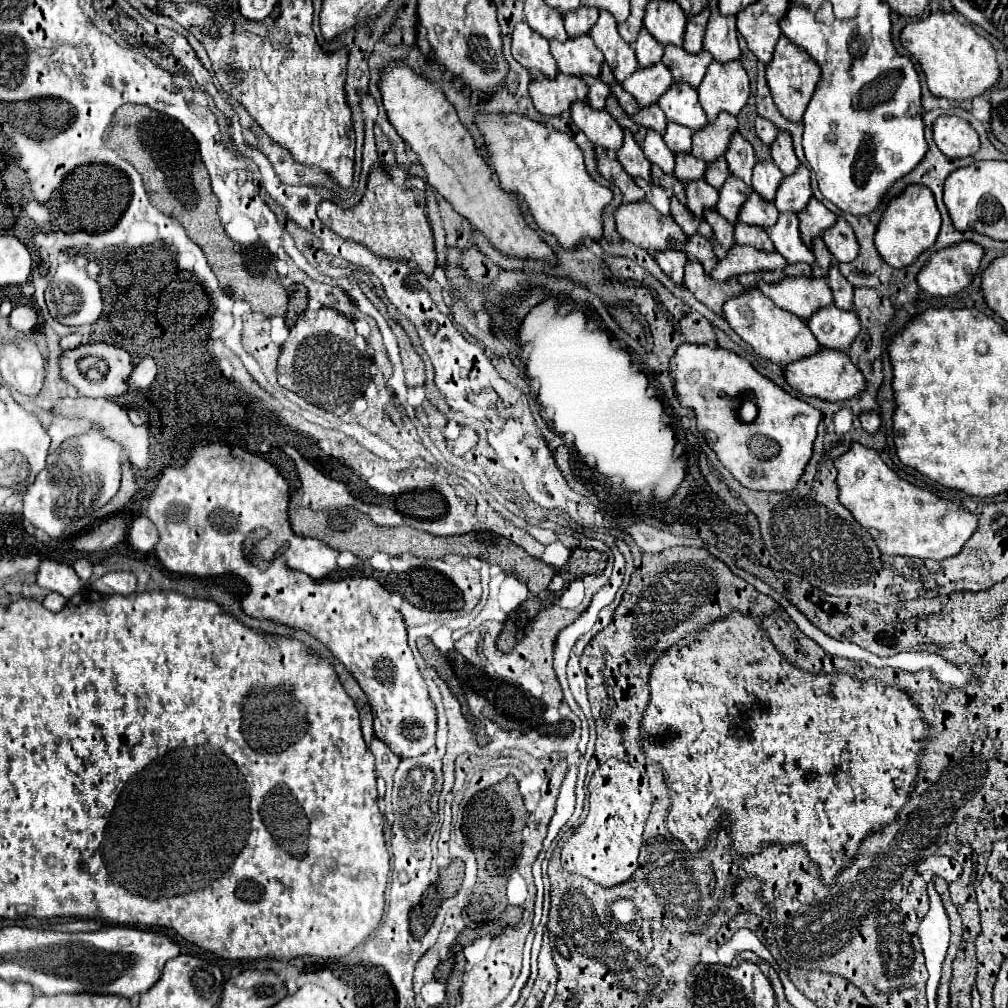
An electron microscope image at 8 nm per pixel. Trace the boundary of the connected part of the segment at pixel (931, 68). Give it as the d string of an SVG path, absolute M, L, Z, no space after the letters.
M932 13L928 19L910 23L902 29L902 45L918 59L932 95L948 101L966 101L984 95L1000 81L1000 67L994 57L994 47L980 37L970 25L960 23L950 13Z

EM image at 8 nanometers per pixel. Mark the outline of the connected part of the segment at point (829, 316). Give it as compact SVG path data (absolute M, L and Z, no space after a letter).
M834 305L820 309L812 321L808 321L816 341L832 351L848 351L860 333L860 321L854 311L842 311Z

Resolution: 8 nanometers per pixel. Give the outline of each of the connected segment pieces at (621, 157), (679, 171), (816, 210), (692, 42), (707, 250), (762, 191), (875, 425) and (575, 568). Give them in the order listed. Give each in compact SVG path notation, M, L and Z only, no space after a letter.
M624 131L624 145L622 145L622 149L620 149L620 153L618 153L618 161L622 163L622 167L624 167L624 171L630 175L630 177L640 177L640 179L644 179L644 181L650 181L652 177L650 177L650 161L644 157L644 153L642 153L642 149L638 147L638 143L634 141L634 137L632 137L632 133L626 133Z
M676 155L676 169L674 175L684 183L692 183L692 181L700 181L706 177L706 163L704 161L696 161L696 157L688 155L688 157L678 157Z
M812 199L798 213L798 219L800 219L800 237L808 249L812 249L812 241L816 237L824 235L824 229L830 229L836 223L836 215L816 199Z
M704 9L704 13L700 13L696 17L688 17L688 25L686 25L686 33L684 33L684 49L688 53L696 55L702 51L702 39L706 33L708 15L710 15L710 11Z
M696 235L696 237L690 237L686 243L684 243L684 251L690 259L698 259L704 267L704 271L710 275L714 269L716 269L716 255L712 251L712 243L708 239L704 239L702 235Z
M756 163L754 175L752 175L752 189L766 199L768 203L774 203L776 199L776 191L780 187L780 181L784 179L784 175L778 171L778 167L774 163Z
M862 413L860 415L860 423L868 433L876 433L880 429L880 417L872 415L872 413Z
M572 549L572 555L568 563L558 571L558 575L564 579L564 583L590 575L600 573L606 567L606 555L598 551L586 551L586 549Z

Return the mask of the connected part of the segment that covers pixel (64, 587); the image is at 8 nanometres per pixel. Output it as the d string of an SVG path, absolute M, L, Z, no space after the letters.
M48 557L40 559L40 567L36 573L36 585L42 589L60 593L66 599L70 599L72 595L84 589L84 583L78 579L76 571L70 565L48 559Z

